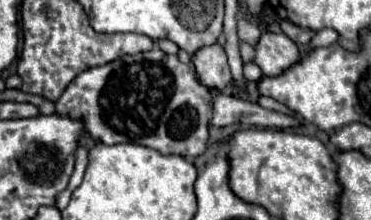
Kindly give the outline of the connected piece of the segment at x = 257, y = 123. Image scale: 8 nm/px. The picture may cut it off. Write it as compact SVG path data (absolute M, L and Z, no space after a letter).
M217 93L213 99L213 117L211 125L215 127L227 127L233 123L241 125L253 125L253 127L275 127L275 129L285 129L285 127L297 127L299 119L289 117L283 113L267 111L257 103L245 101L237 95L225 95Z

